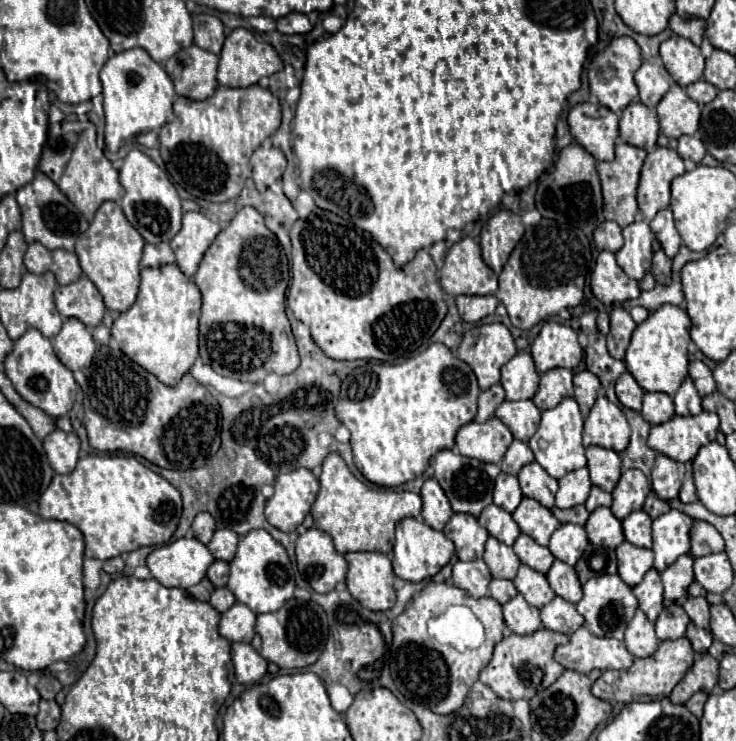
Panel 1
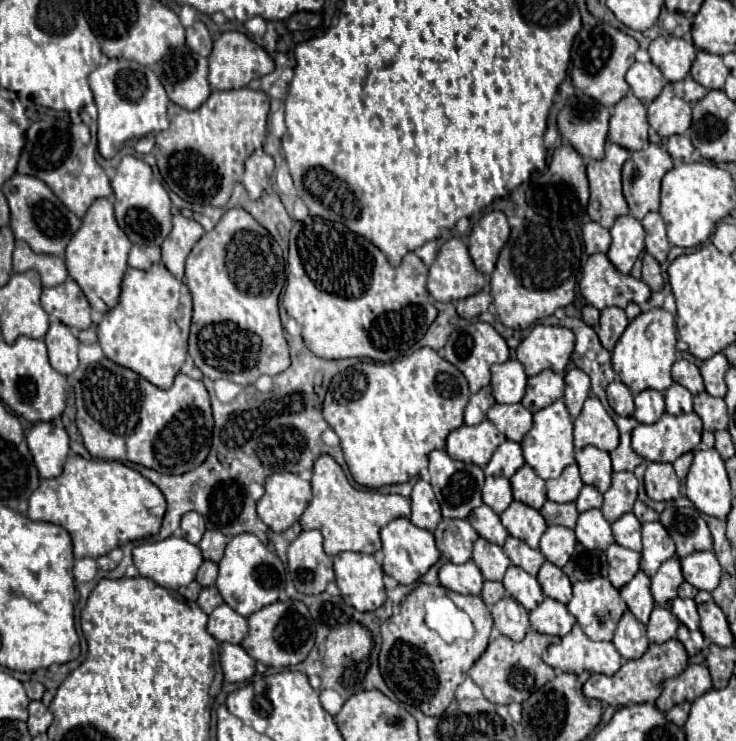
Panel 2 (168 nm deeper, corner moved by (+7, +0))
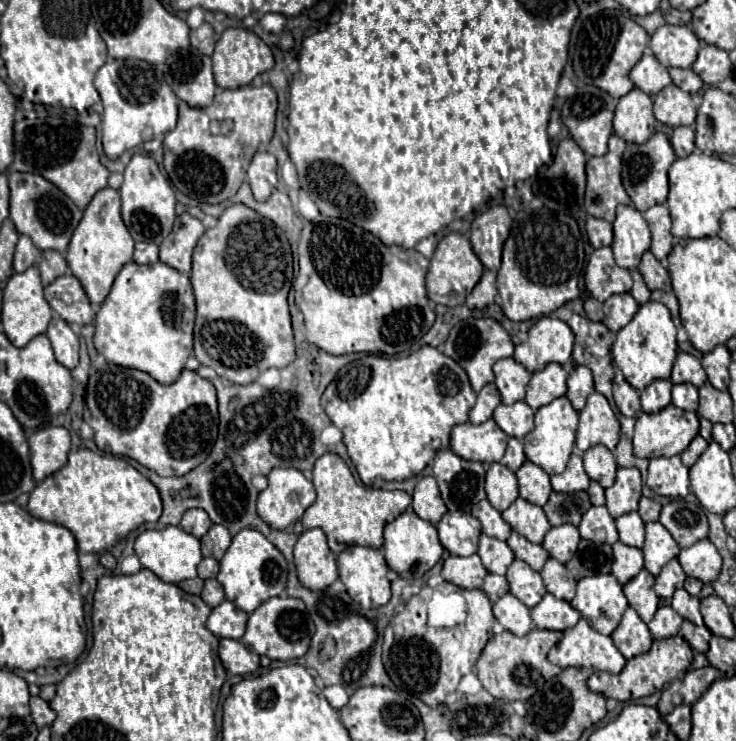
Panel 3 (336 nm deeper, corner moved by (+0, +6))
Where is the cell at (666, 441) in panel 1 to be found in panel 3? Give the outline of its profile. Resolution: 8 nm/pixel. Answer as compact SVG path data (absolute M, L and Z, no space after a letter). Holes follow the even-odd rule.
M674 405L664 407L660 413L642 413L636 419L636 431L634 431L634 453L636 457L672 457L680 455L690 441L698 435L700 431L700 421L694 411L682 411Z

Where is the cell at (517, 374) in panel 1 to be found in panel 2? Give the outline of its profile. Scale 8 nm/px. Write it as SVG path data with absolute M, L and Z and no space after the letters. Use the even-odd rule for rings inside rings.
M517 359L491 367L491 389L497 403L519 403L525 395L527 375Z

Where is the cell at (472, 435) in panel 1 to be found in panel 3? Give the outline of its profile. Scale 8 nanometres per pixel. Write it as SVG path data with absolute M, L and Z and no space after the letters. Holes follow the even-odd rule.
M488 419L486 423L472 425L462 423L452 429L450 435L450 449L472 461L480 463L496 463L504 457L508 445L508 435L496 425L494 419Z

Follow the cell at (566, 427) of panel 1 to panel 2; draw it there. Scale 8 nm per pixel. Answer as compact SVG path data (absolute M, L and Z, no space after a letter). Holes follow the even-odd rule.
M555 401L549 407L533 413L533 429L523 437L521 441L525 463L541 477L541 479L553 479L561 475L561 471L575 463L573 453L573 419L565 407L563 401Z

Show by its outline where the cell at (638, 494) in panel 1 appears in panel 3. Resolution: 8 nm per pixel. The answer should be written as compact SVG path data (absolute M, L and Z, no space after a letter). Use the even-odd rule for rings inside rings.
M620 467L616 483L606 489L606 507L616 519L628 511L638 511L638 501L642 497L642 479L636 467Z

